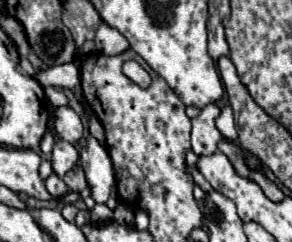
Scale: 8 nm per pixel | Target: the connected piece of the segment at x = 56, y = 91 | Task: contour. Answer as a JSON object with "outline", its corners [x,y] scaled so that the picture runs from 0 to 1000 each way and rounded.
{"outline":[[[158,364],[158,397],[164,397],[164,413],[171,413],[171,430],[185,446],[233,430],[233,413],[226,413],[226,397],[219,397],[219,380],[205,364]]]}

